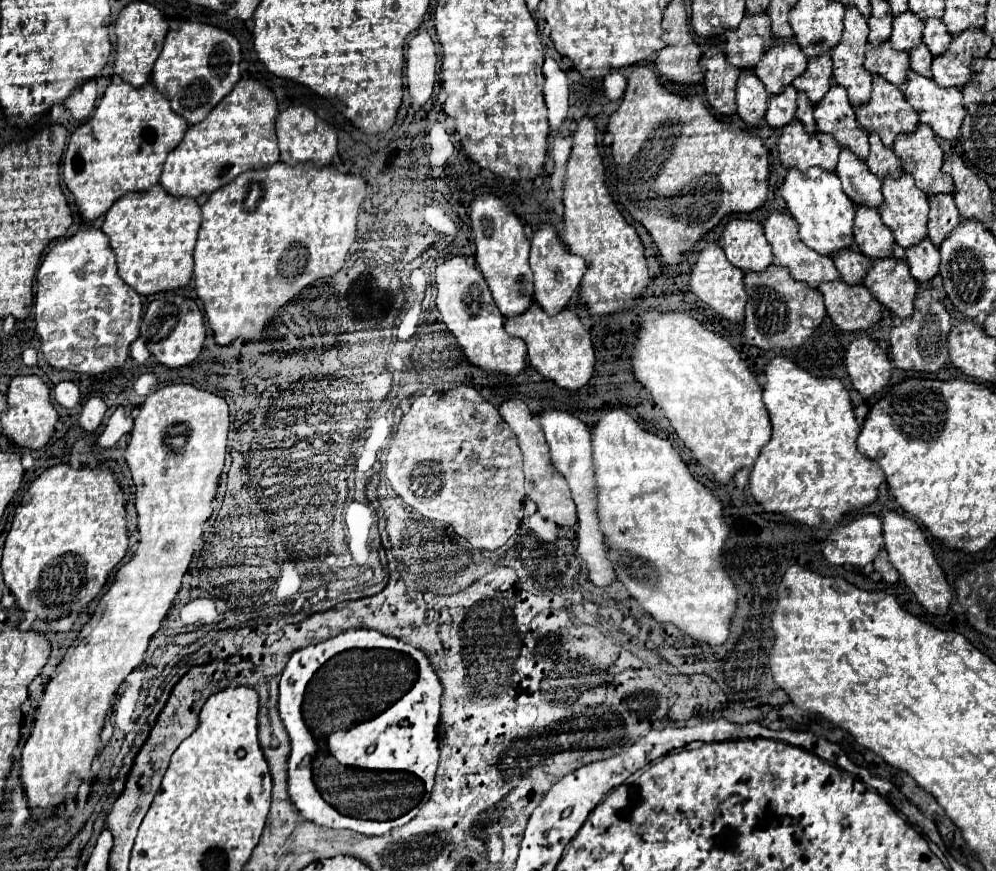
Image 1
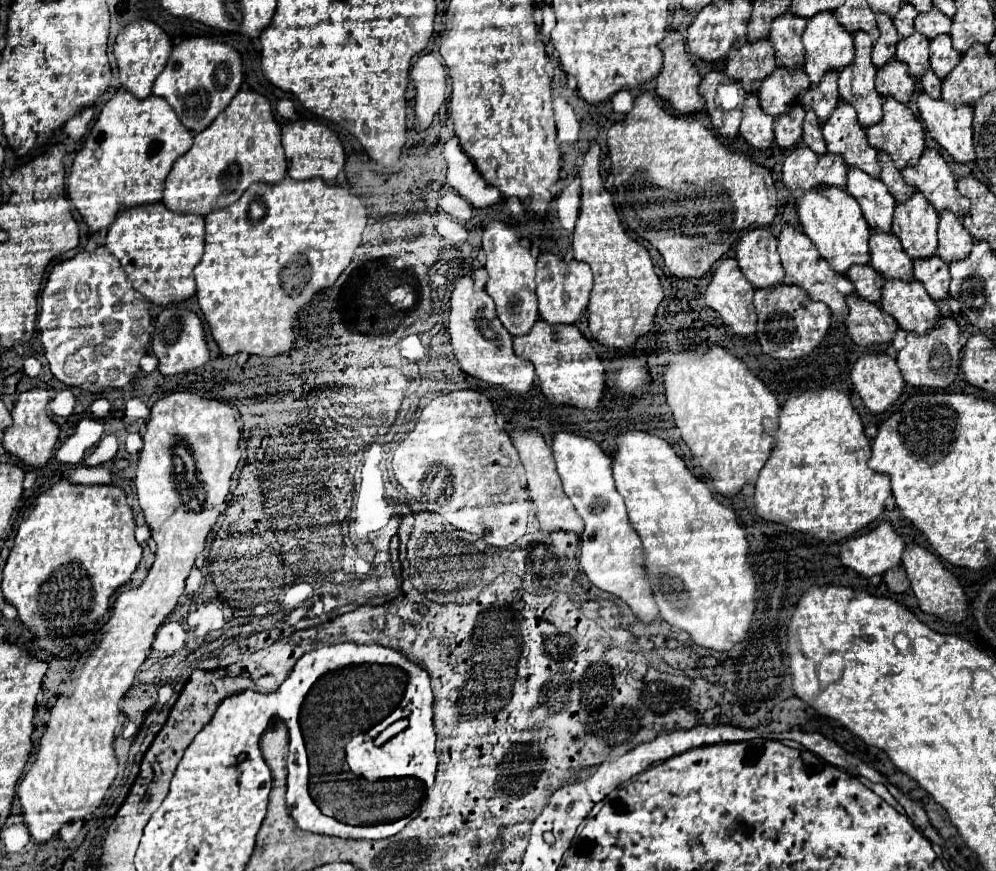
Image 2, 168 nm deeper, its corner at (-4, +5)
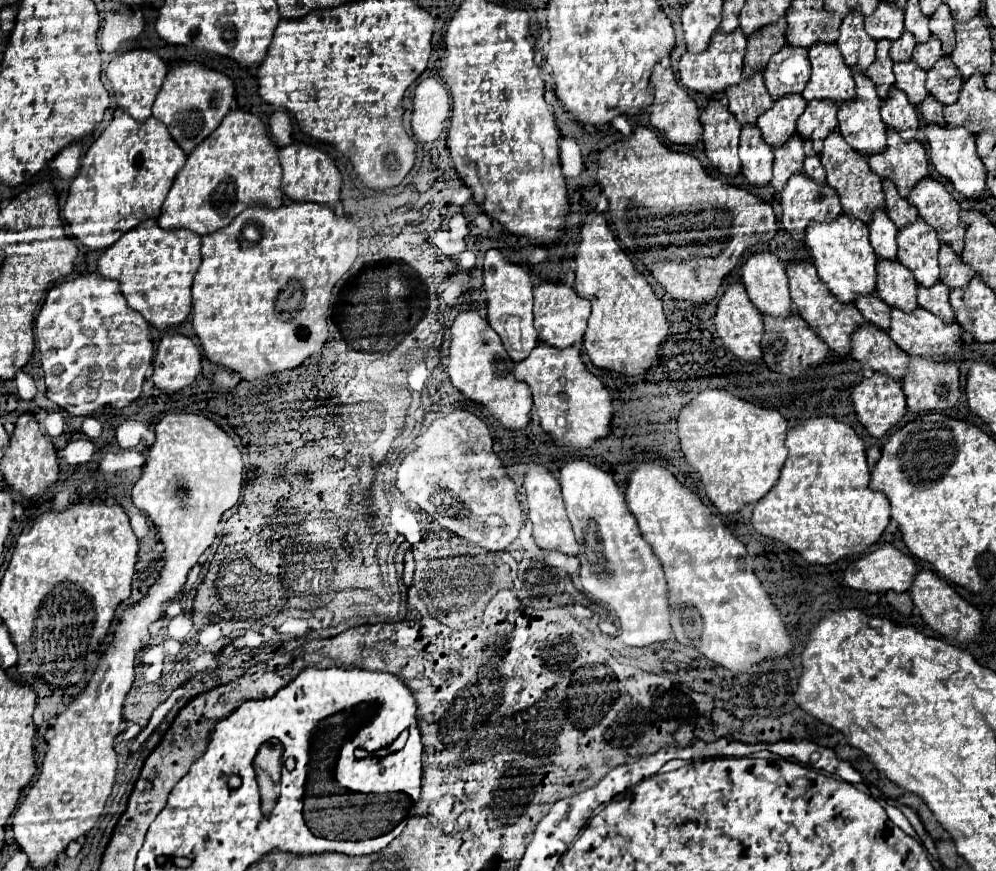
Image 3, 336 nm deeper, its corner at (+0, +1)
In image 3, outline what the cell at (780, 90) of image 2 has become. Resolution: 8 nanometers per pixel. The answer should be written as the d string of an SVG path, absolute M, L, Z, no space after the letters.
M785 94L777 98L773 106L757 118L757 126L761 128L765 142L771 146L787 142L787 138L795 132L795 122L803 114L805 106L807 100L801 94Z

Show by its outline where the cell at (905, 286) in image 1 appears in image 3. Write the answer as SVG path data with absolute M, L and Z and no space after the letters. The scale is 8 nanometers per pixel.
M917 306L911 314L891 308L891 326L889 336L895 340L895 344L905 350L907 354L921 354L921 356L947 356L951 360L957 360L961 356L961 330L957 324L943 324L941 318L933 316L929 310L923 310Z

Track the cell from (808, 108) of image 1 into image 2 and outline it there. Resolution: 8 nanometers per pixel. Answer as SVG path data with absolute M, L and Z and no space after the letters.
M807 110L805 122L803 122L803 142L807 144L807 148L811 148L819 156L823 156L827 152L819 120L815 118L815 112L811 112L811 110Z

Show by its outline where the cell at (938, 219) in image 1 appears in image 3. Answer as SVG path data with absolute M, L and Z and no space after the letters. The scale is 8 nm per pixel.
M941 244L939 248L939 268L941 268L941 282L949 288L963 288L973 278L973 270L961 262L961 256L951 250L951 246Z

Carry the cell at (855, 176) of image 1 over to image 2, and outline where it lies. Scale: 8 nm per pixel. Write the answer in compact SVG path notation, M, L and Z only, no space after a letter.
M849 170L847 192L859 202L869 226L877 232L891 232L895 200L881 180L871 178L863 170Z

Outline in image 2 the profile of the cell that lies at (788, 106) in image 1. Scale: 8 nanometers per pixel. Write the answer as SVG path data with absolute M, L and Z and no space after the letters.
M795 104L789 114L783 114L775 120L775 144L783 150L791 150L803 140L803 118L805 110Z

